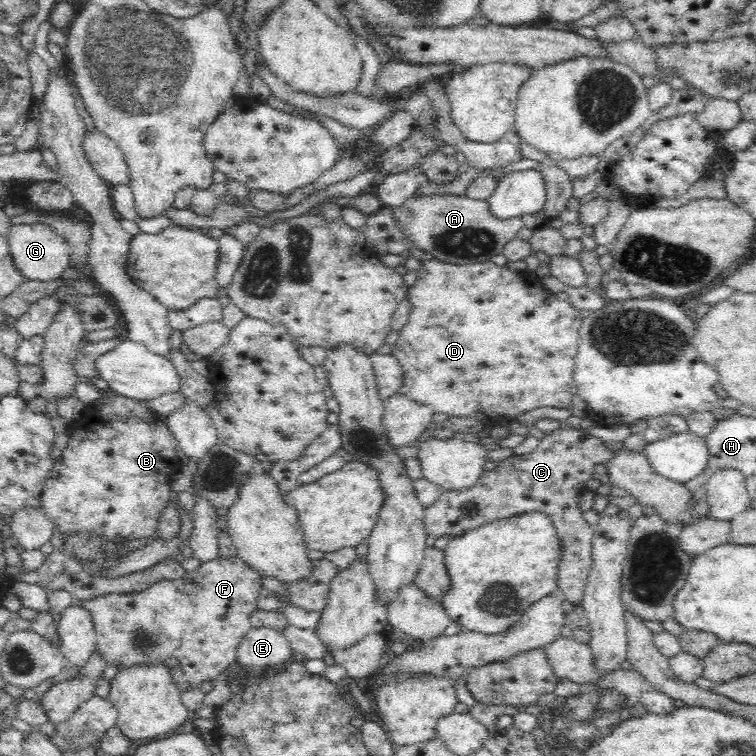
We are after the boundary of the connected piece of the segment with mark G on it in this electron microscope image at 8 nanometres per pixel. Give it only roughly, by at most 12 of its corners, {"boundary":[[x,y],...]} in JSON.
{"boundary":[[42,223],[13,225],[10,255],[26,280],[70,267],[70,245]]}

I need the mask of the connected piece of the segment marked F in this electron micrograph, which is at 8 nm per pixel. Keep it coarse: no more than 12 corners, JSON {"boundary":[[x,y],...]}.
{"boundary":[[218,556],[82,603],[108,666],[216,680],[253,627],[260,573]]}

